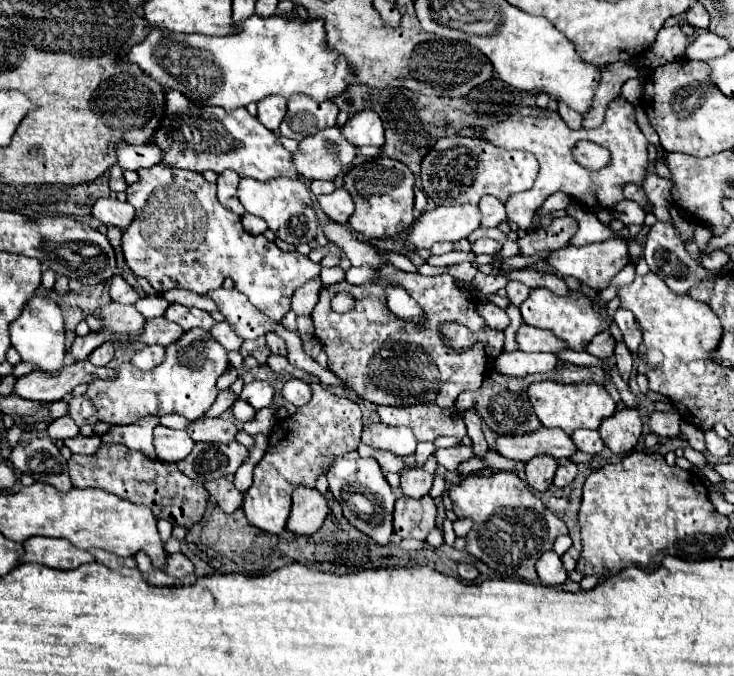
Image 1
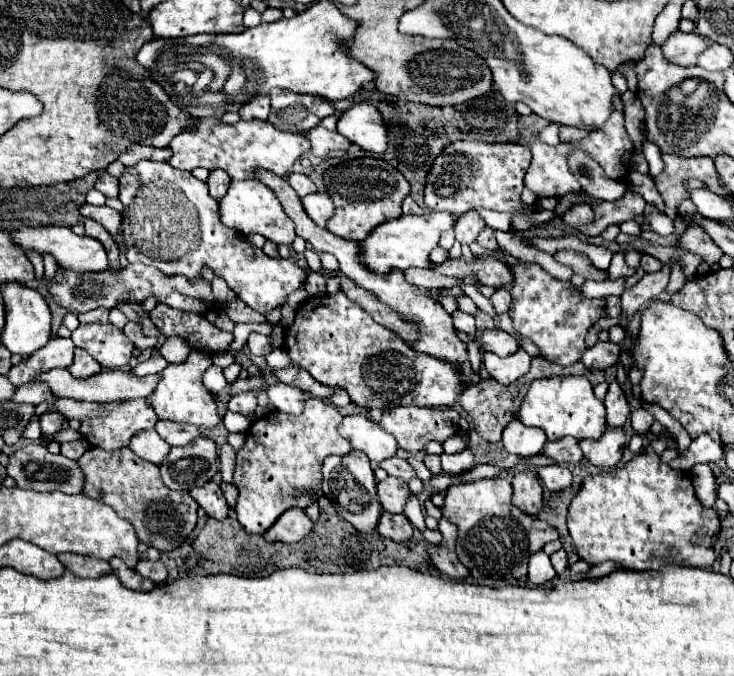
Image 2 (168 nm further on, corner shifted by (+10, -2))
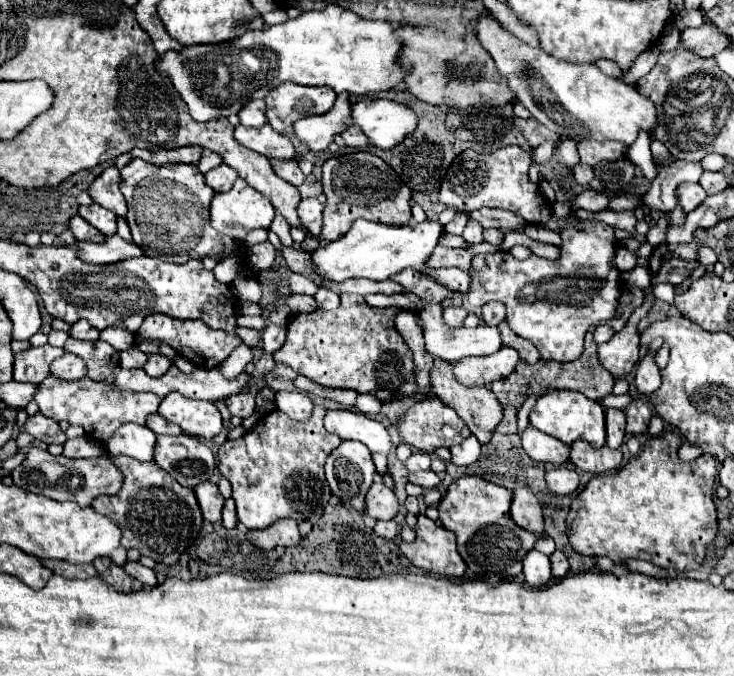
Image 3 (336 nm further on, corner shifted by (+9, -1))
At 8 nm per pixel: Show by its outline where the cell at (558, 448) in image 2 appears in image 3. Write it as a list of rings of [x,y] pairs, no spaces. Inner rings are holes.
[[[527,425],[527,429],[523,431],[521,443],[523,443],[525,453],[539,463],[549,463],[549,465],[559,467],[569,461],[569,445],[537,431],[531,425]]]

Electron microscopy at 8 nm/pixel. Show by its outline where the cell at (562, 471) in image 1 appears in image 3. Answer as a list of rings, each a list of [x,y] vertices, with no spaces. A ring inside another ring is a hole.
[[[561,465],[561,467],[553,467],[547,471],[545,481],[549,485],[549,489],[557,495],[571,495],[577,485],[579,485],[579,477],[577,471],[569,465]]]

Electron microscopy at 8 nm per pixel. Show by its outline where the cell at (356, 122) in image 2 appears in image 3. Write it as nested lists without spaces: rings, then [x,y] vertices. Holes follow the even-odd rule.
[[[363,99],[353,105],[353,121],[369,137],[371,145],[391,149],[417,127],[411,107],[389,99]]]

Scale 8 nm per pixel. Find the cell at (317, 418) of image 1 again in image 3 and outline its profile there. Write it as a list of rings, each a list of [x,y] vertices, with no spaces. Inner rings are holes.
[[[315,407],[309,421],[293,421],[275,409],[273,413],[263,415],[245,437],[235,441],[227,439],[221,445],[217,467],[233,487],[237,519],[247,529],[265,529],[283,517],[313,521],[323,513],[331,499],[323,465],[331,449],[341,443],[337,435],[325,431],[323,417],[325,407]]]

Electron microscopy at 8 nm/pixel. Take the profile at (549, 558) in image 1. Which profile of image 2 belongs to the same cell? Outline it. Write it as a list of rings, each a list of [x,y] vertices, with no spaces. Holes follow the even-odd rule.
[[[536,552],[534,556],[530,556],[530,564],[528,564],[528,582],[534,586],[542,586],[546,582],[550,582],[556,576],[556,570],[552,568],[550,556],[546,552]]]

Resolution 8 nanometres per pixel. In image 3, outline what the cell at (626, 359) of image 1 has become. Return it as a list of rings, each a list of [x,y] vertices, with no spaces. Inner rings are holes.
[[[605,409],[607,415],[607,447],[621,449],[625,439],[625,415],[619,409]]]

